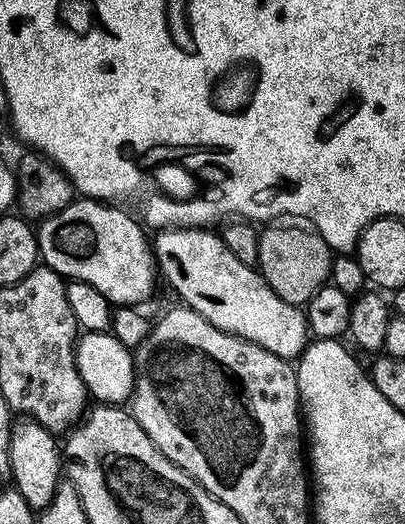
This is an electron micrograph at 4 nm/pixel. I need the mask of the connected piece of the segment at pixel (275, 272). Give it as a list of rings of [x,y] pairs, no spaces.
[[[278,225],[267,226],[270,228],[266,230],[263,228],[261,230],[261,233],[259,234],[260,236],[259,259],[258,259],[257,268],[261,272],[262,276],[265,277],[265,281],[269,285],[269,287],[273,290],[274,293],[276,293],[278,297],[280,297],[281,300],[288,301],[289,304],[292,304],[294,306],[301,306],[301,307],[305,306],[307,303],[310,302],[311,297],[314,296],[322,286],[325,286],[329,282],[329,279],[331,278],[332,263],[334,258],[333,248],[329,247],[329,245],[324,241],[322,236],[318,232],[312,229],[306,227],[303,227],[304,229],[300,229],[298,227],[274,227],[274,226],[278,226]]]

